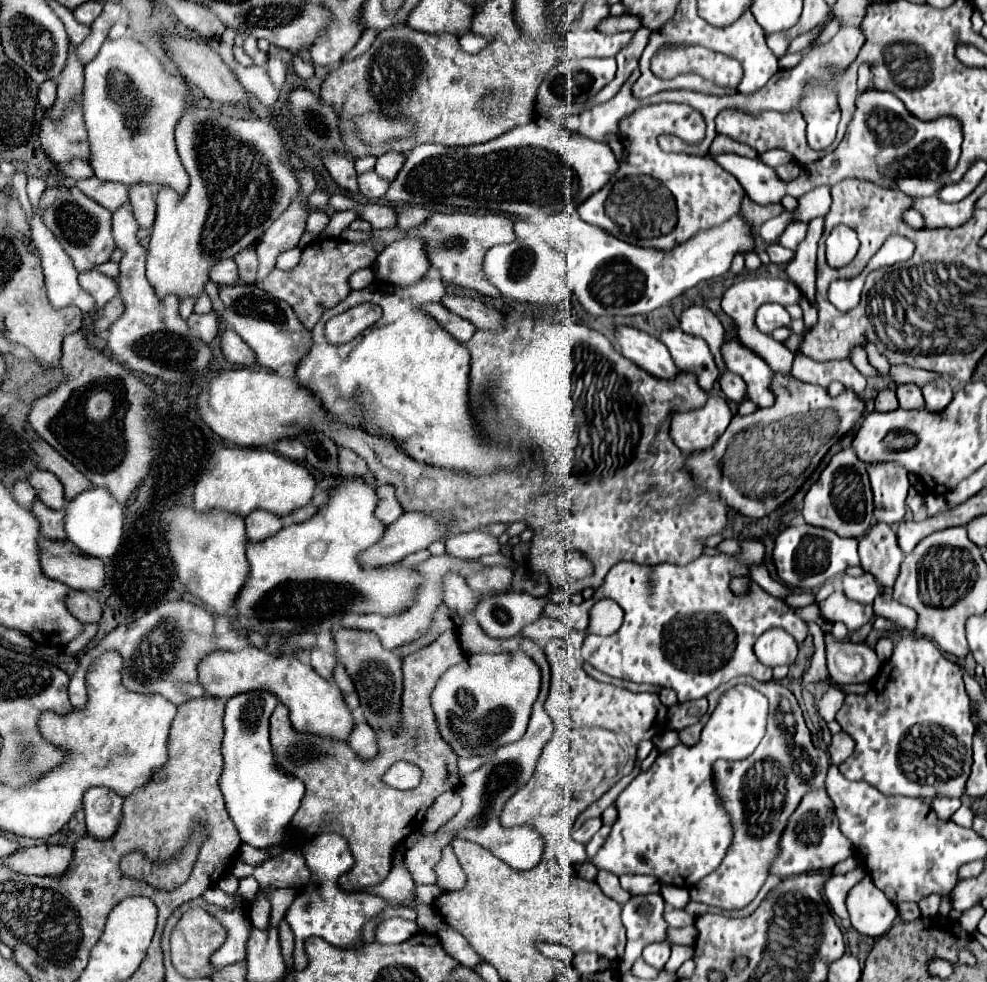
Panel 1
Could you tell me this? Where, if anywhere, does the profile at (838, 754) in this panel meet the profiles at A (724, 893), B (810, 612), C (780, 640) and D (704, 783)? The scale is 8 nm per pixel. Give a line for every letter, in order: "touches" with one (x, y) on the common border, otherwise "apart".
A: touches (828, 755)
B: apart
C: apart
D: apart

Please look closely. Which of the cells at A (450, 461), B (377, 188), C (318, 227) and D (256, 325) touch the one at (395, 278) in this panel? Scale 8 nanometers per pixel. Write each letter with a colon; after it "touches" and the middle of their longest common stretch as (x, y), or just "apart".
A: touches (399, 286)
B: apart
C: apart
D: apart

